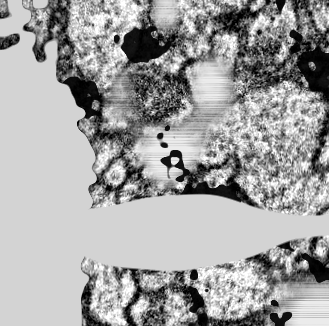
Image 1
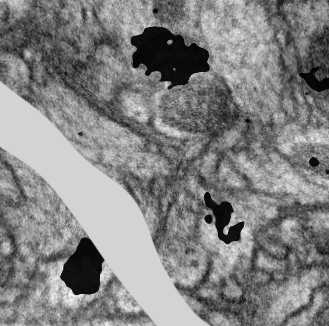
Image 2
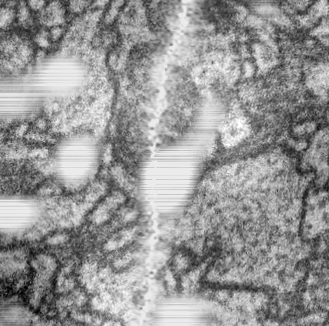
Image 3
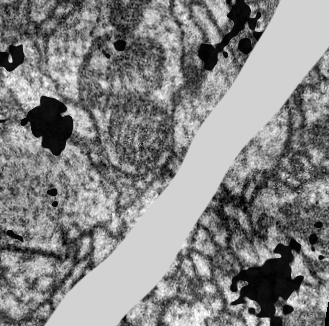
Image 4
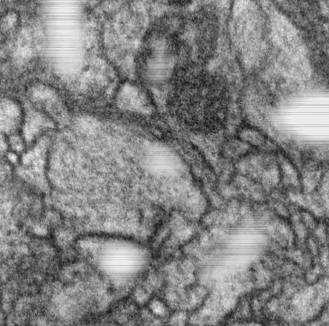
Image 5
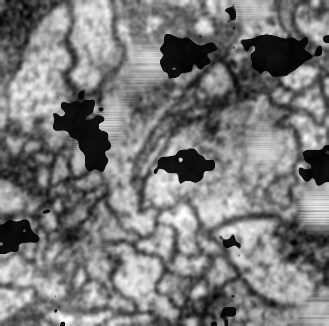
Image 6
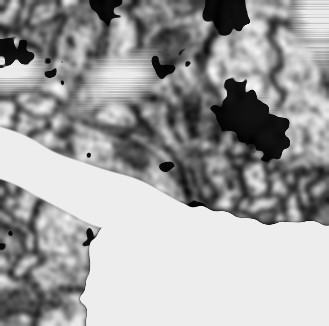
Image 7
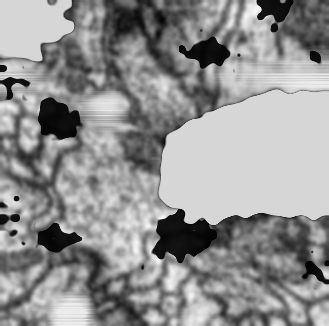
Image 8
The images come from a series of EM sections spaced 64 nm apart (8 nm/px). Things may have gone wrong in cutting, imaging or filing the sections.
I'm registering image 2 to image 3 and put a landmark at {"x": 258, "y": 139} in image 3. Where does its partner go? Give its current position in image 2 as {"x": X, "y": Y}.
{"x": 76, "y": 83}

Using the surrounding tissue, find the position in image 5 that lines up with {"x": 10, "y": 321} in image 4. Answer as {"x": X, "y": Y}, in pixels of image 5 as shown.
{"x": 105, "y": 309}

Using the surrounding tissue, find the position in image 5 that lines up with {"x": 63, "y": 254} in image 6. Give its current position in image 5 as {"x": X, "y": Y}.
{"x": 292, "y": 263}

